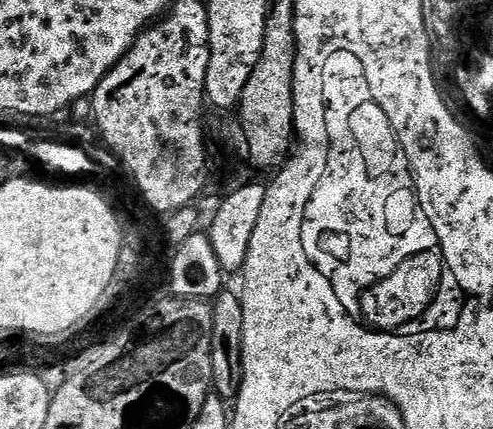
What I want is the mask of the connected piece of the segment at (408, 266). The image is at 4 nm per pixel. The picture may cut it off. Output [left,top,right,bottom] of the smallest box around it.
[364,251,445,331]

